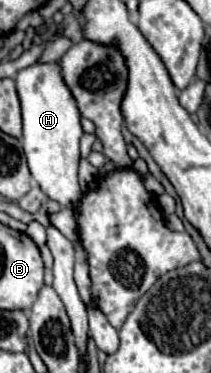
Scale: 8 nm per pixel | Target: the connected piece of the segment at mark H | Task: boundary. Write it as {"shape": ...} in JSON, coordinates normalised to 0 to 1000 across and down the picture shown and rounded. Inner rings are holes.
{"shape":[[[161,169],[104,190],[85,190],[76,244],[104,287],[104,335],[114,335],[114,410],[142,448],[152,475],[190,496],[190,507],[294,555],[351,560],[379,539],[389,512],[370,496],[370,432],[379,405],[370,383],[398,362],[379,335],[379,298],[360,265],[294,212],[294,190],[275,169]]]}

